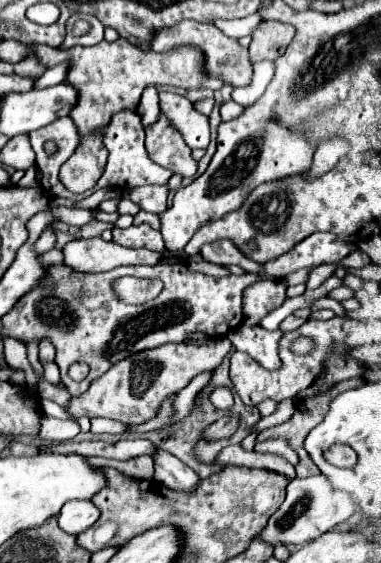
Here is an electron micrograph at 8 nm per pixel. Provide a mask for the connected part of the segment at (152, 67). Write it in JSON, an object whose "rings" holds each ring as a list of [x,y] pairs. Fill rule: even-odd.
{"rings":[[[118,38],[116,42],[100,42],[94,46],[72,46],[68,50],[62,48],[50,48],[50,46],[38,46],[38,60],[46,64],[46,68],[54,68],[56,64],[70,62],[70,68],[66,72],[68,84],[74,84],[78,88],[78,104],[70,110],[70,116],[74,118],[74,124],[80,134],[80,144],[60,168],[60,182],[74,194],[90,190],[96,180],[100,178],[108,152],[102,144],[100,130],[110,124],[112,116],[128,106],[136,106],[140,102],[140,96],[144,88],[154,86],[178,86],[184,90],[190,88],[210,88],[218,90],[224,86],[222,80],[206,78],[204,76],[204,56],[200,50],[182,46],[166,54],[158,52],[142,52],[134,44],[130,44],[126,38]]]}

